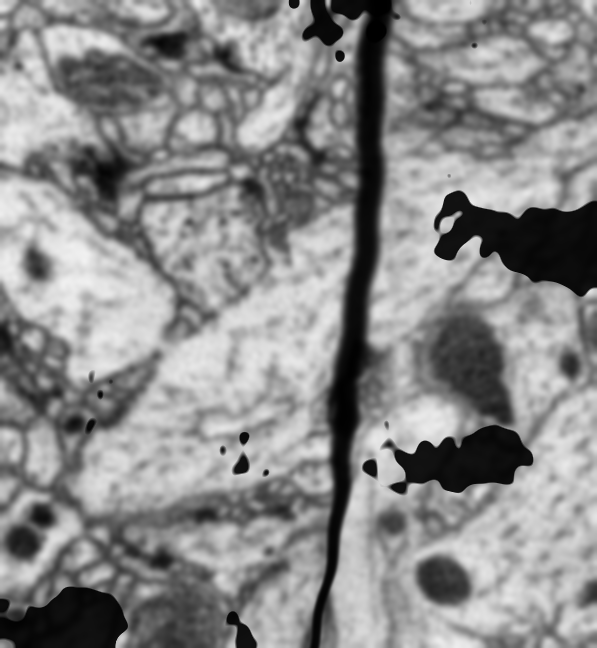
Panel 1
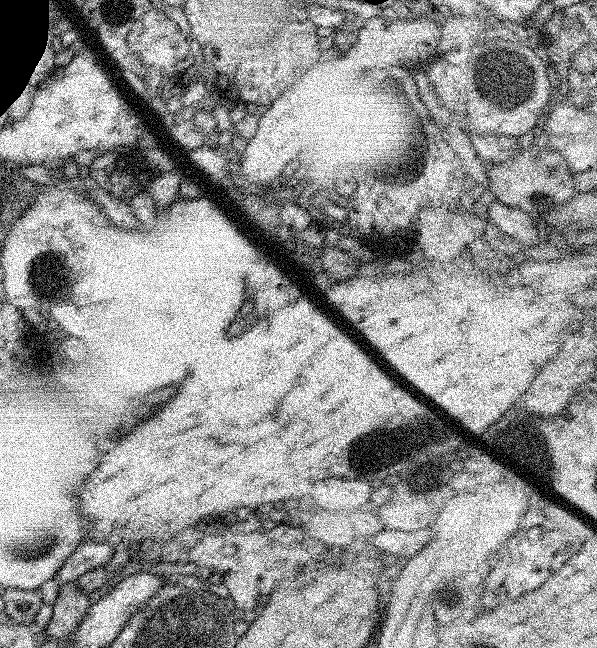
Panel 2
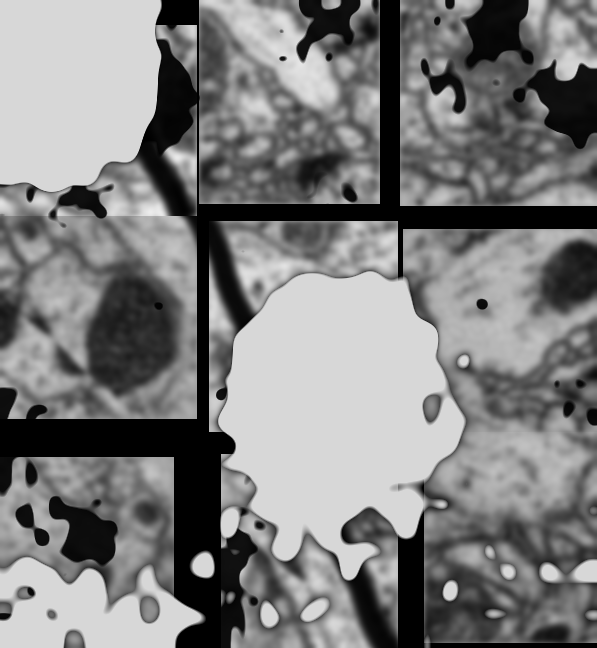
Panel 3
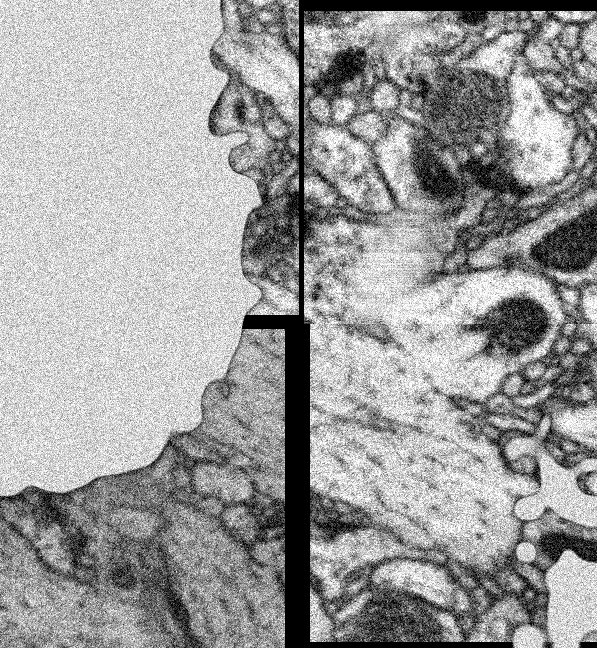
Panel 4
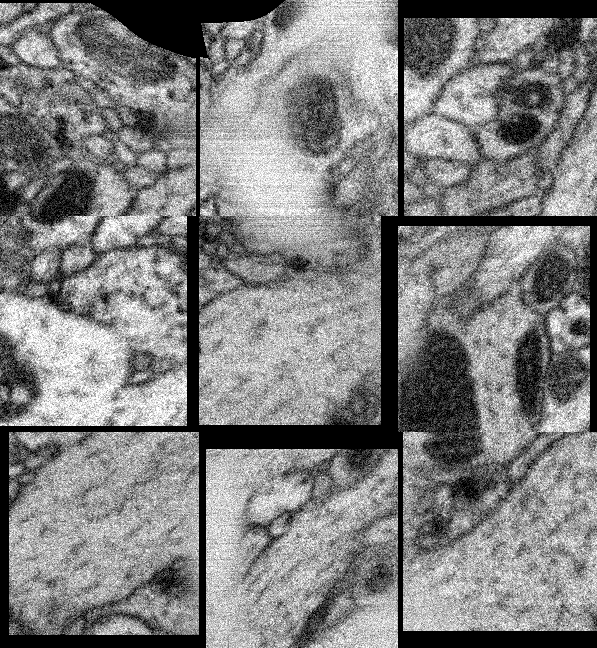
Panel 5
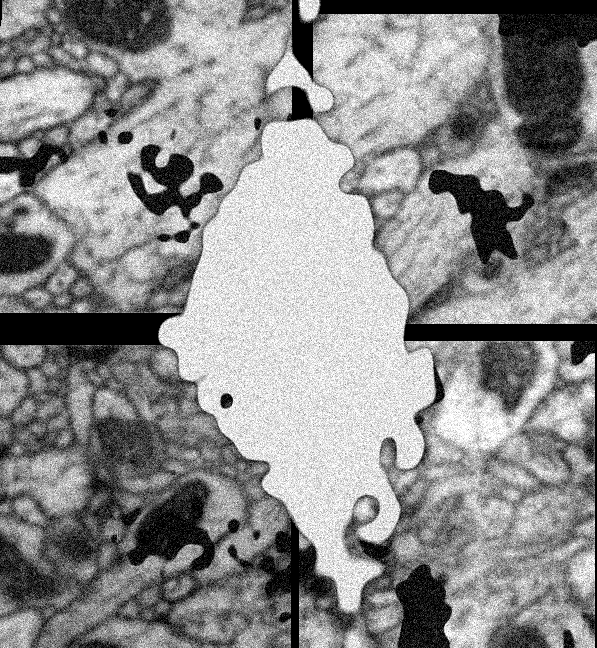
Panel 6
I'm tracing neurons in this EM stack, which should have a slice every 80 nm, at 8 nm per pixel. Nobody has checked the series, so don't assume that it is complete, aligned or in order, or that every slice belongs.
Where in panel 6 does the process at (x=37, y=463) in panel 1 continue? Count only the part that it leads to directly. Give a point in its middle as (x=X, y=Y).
(x=90, y=127)

